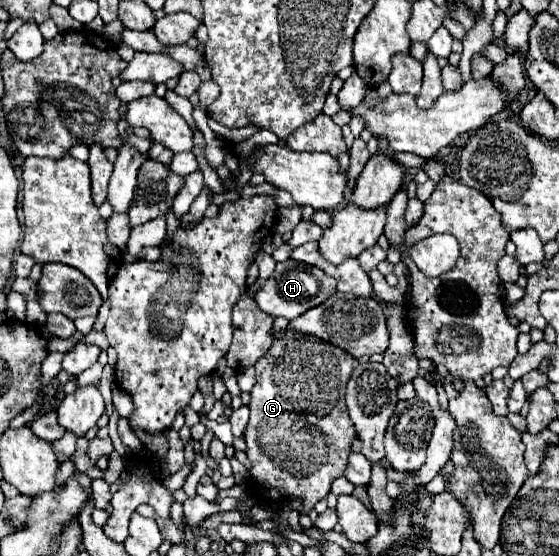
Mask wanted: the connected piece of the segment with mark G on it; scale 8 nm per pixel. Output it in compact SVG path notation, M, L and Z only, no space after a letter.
M289 328L273 334L269 352L255 364L257 382L251 390L251 418L245 428L247 456L253 462L249 474L257 490L277 492L285 498L299 496L303 502L301 514L313 510L315 504L329 494L333 480L339 478L347 466L351 442L355 440L355 428L345 406L345 386L353 366L357 366L357 360L345 350Z

